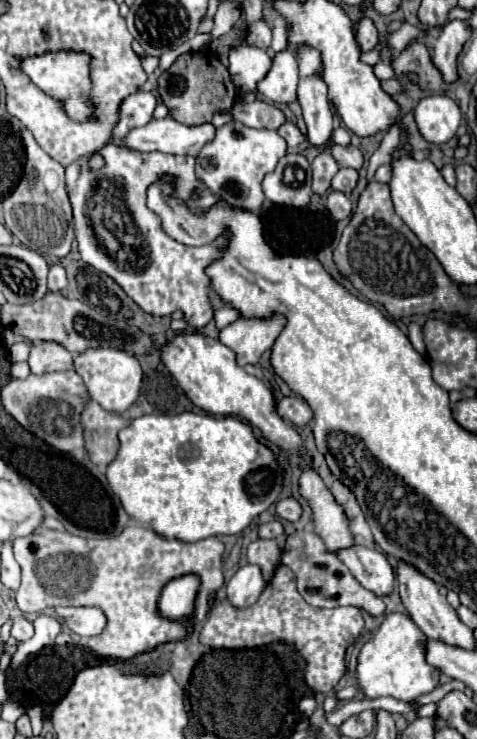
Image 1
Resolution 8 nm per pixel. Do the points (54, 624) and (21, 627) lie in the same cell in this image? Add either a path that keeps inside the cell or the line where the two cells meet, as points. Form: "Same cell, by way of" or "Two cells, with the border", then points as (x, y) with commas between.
Two cells, with the border (18, 643), (25, 642), (26, 640), (29, 640), (30, 638), (32, 638), (32, 636), (34, 636), (35, 630), (33, 625), (33, 618)

